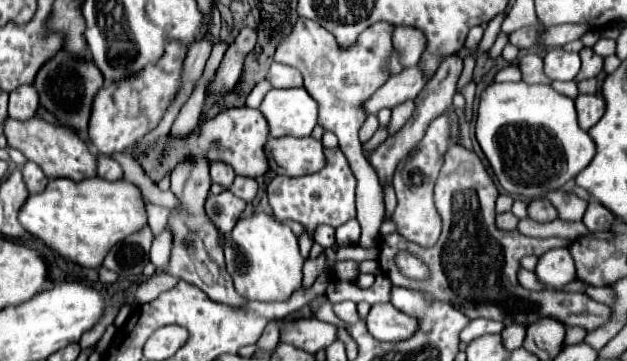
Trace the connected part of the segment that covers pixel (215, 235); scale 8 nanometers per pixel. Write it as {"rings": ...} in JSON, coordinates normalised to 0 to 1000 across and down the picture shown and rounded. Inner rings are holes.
{"rings":[[[324,438],[295,443],[273,476],[273,532],[282,543],[285,571],[279,582],[273,582],[266,632],[273,637],[273,654],[279,659],[279,670],[273,687],[273,726],[266,731],[266,748],[250,742],[247,759],[263,753],[273,765],[282,765],[282,770],[321,798],[343,837],[384,848],[384,842],[391,842],[391,831],[375,809],[368,770],[359,753],[356,648],[330,604],[330,587],[327,587],[327,554],[333,543],[333,521],[337,521],[333,454]]]}

